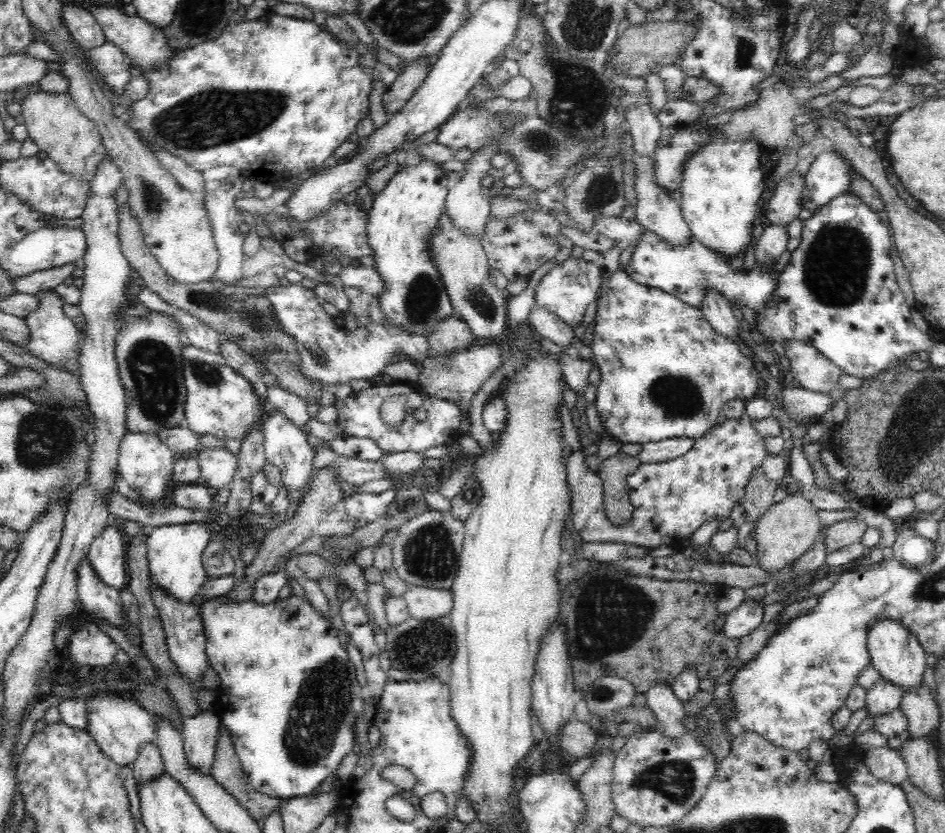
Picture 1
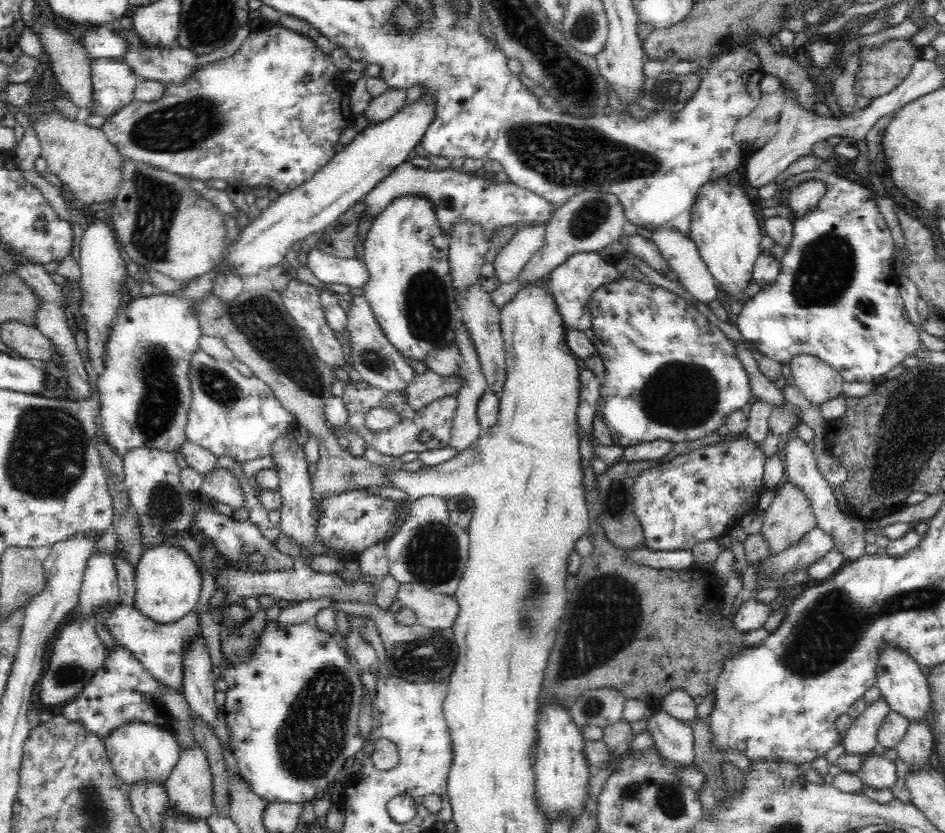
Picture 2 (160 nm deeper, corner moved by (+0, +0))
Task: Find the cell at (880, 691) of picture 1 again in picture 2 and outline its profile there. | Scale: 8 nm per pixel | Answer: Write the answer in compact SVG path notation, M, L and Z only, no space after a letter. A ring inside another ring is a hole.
M884 697L868 705L860 716L852 720L850 728L841 737L843 753L846 755L872 754L877 742L877 732L886 714L890 711L889 704Z

